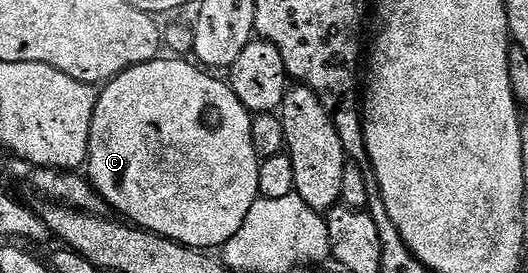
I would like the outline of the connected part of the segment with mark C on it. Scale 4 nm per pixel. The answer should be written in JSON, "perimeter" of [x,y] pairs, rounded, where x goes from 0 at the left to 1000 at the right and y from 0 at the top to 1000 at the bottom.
{"perimeter":[[[299,209],[244,245],[231,275],[220,275],[189,322],[180,414],[172,443],[172,502],[169,505],[169,579],[165,586],[165,652],[176,689],[195,722],[201,762],[223,773],[231,806],[269,846],[288,846],[292,861],[307,861],[328,890],[339,890],[360,912],[419,912],[458,835],[475,751],[483,747],[494,711],[491,692],[491,619],[496,586],[483,560],[483,531],[475,531],[475,443],[479,421],[456,381],[453,355],[432,300],[409,289],[409,271],[383,253],[371,227],[350,209]]]}

